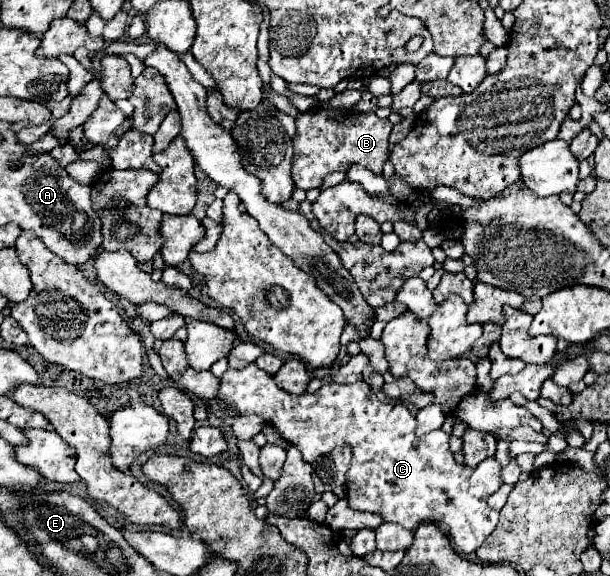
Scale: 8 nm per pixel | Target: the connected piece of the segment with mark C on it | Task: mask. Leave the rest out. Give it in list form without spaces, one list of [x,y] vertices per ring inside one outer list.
[[[248,364],[244,370],[226,370],[218,392],[218,402],[228,410],[254,412],[264,418],[302,452],[306,462],[314,462],[316,456],[326,454],[336,446],[348,444],[352,448],[352,464],[346,474],[346,498],[354,510],[380,514],[384,522],[398,522],[408,530],[416,530],[424,522],[434,522],[444,528],[444,532],[452,538],[456,552],[462,556],[476,552],[498,524],[498,510],[488,506],[488,496],[502,486],[502,466],[494,458],[486,458],[478,468],[456,464],[448,446],[448,436],[442,430],[416,436],[416,418],[412,412],[396,400],[380,402],[372,388],[362,380],[356,384],[330,382],[314,394],[306,392],[302,396],[292,396],[284,390],[278,390],[272,374],[266,374],[256,364]]]

